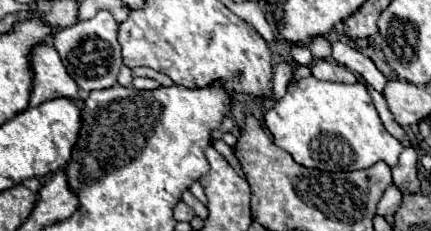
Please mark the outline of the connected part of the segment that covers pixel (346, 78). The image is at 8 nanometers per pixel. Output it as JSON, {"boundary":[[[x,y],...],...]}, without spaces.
{"boundary":[[[314,60],[310,70],[316,80],[332,80],[332,82],[346,82],[346,84],[358,82],[358,78],[350,70],[346,70],[344,66],[332,60]]]}

